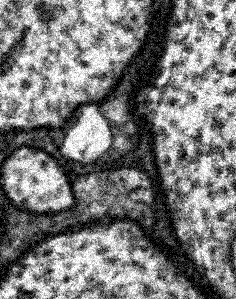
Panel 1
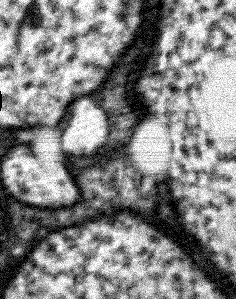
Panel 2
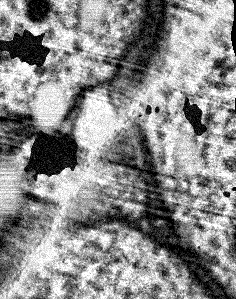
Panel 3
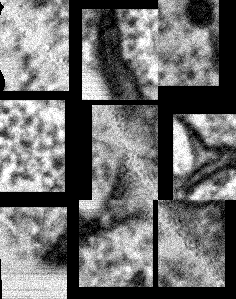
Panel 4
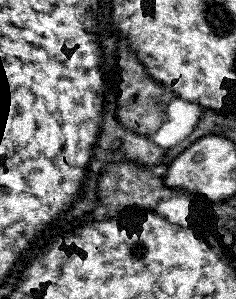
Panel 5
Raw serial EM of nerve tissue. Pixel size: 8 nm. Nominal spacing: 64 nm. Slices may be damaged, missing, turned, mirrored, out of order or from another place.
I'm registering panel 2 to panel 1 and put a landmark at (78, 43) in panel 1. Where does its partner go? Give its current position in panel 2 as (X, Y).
(70, 39)

